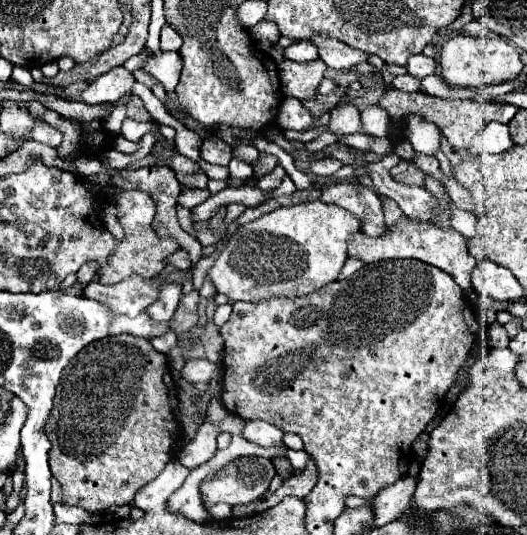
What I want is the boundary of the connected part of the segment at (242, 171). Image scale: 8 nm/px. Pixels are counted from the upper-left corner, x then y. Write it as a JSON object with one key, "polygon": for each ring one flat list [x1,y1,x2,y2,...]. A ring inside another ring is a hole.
{"polygon":[[231,158,231,162,229,162,229,174,231,174,231,180,233,182,245,182,251,174,253,174,253,168,247,164,247,162,243,162,243,160,239,160,239,158]]}

